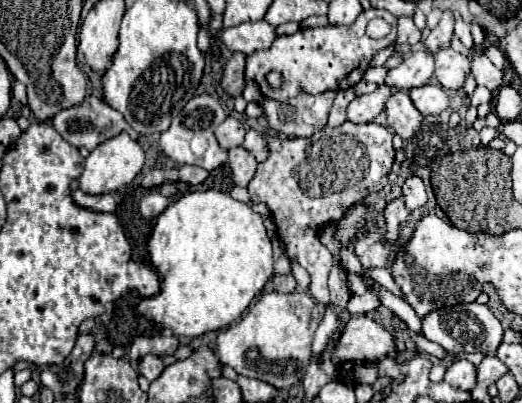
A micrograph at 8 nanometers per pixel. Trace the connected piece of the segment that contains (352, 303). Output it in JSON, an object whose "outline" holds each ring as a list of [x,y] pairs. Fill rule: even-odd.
{"outline":[[[365,277],[365,283],[369,285],[369,291],[363,295],[351,295],[345,311],[349,315],[371,315],[373,311],[377,311],[381,307],[379,297],[377,297],[377,289],[381,287],[377,281],[373,281],[371,277]]]}

